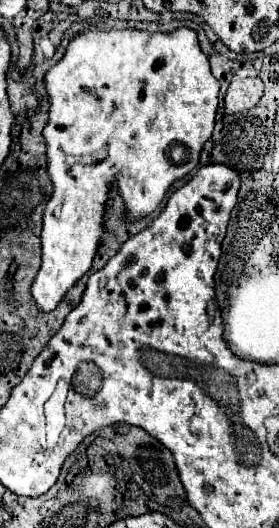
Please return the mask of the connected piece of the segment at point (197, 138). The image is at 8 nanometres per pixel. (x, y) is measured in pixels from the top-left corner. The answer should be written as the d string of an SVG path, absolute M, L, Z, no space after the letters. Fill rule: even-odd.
M90 27L74 35L62 61L46 71L44 89L50 103L46 161L54 189L42 215L42 265L32 283L32 299L38 309L52 311L92 265L102 235L100 223L108 183L120 181L120 197L124 207L128 207L124 223L146 217L144 197L149 203L149 214L152 213L162 203L170 185L186 177L198 165L200 151L212 137L220 85L210 71L208 57L200 49L196 31L190 27L178 27L168 33L148 33L142 29L100 31ZM140 125L144 125L144 129L136 135ZM50 133L56 133L56 139L50 139Z

